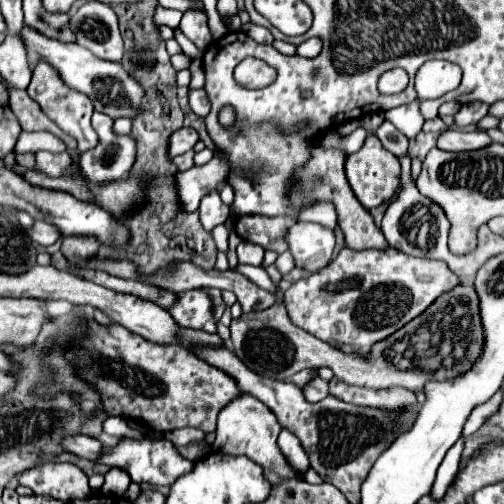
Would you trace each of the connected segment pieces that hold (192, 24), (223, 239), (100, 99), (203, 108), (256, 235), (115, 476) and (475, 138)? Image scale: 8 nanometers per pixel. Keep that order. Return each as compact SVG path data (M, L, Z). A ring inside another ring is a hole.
M189 8L183 14L179 28L201 52L205 52L207 46L211 44L211 32L209 32L209 26L207 26L207 12L205 10Z
M221 224L216 226L211 234L217 249L219 251L226 252L228 250L228 238L230 235L230 230L224 224Z
M23 24L19 36L21 36L25 48L37 52L41 56L41 60L47 60L47 64L51 64L59 72L61 80L67 86L87 94L93 100L97 112L103 112L103 114L111 116L113 120L119 116L133 118L139 112L141 102L143 102L143 90L131 76L127 76L127 72L121 68L121 64L91 56L91 52L79 44L47 38L45 34L41 34L39 30L35 30L27 24Z
M197 88L197 90L189 90L189 106L191 110L197 114L197 116L207 116L209 112L209 100L207 100L207 94L203 88Z
M241 216L235 224L235 232L251 242L261 246L263 250L273 250L277 254L287 250L287 244L283 242L283 232L293 224L287 216Z
M111 468L105 474L105 484L101 490L103 494L109 494L109 496L123 496L129 484L131 484L131 478L127 476L127 472L123 472L121 468Z
M445 130L439 134L437 148L447 152L463 152L463 150L475 150L491 144L491 138L487 132L461 132L461 130Z

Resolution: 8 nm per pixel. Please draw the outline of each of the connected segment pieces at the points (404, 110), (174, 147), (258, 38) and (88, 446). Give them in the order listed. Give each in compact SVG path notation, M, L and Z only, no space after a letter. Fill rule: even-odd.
M411 102L411 104L403 104L397 108L391 108L385 112L385 118L395 124L407 138L415 138L421 132L423 126L423 116L419 112L419 102Z
M179 128L175 130L171 136L169 136L169 142L167 142L167 154L169 158L175 158L179 154L185 154L189 152L195 144L197 144L199 136L197 136L197 130L195 128Z
M249 22L249 24L243 24L243 32L247 32L259 44L273 44L273 34L263 26L257 26L257 24Z
M79 434L79 436L73 436L73 438L67 438L63 442L65 450L77 454L79 458L87 458L87 460L99 460L103 450L105 450L105 444L99 442L97 438L91 438L87 434Z

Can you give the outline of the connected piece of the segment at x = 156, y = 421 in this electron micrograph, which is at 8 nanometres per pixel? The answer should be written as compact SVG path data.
M91 322L75 356L79 358L75 360L79 374L101 390L103 408L109 414L121 416L127 412L129 418L143 420L155 432L169 432L187 426L215 432L221 408L243 396L243 390L239 390L227 372L199 360L193 352L179 346L149 342L117 324L101 328L97 322Z

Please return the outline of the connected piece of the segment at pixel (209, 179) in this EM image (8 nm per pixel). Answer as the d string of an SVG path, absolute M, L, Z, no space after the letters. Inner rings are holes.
M213 158L203 166L193 166L173 176L179 204L183 206L185 212L195 212L199 208L201 198L227 178L227 172L229 172L227 166L229 164L225 160Z

